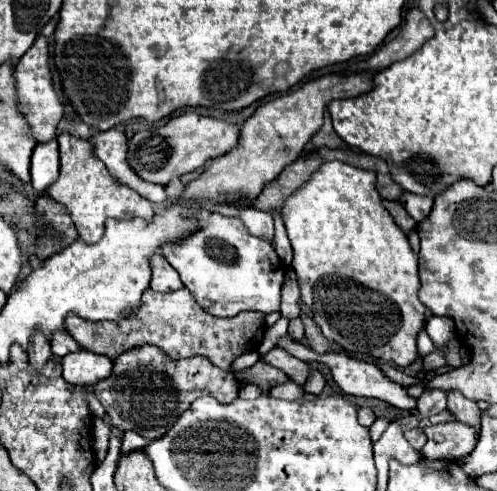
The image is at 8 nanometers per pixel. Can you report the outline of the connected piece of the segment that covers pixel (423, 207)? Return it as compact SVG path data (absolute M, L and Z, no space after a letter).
M406 192L400 202L404 204L406 212L408 212L416 222L422 222L422 220L430 214L430 210L432 210L432 206L434 206L434 200L432 200L432 198L428 198L428 196L418 196L418 194L410 194L410 192Z

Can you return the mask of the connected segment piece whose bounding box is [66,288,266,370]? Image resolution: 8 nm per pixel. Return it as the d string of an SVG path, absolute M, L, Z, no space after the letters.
M180 288L170 294L146 290L136 316L122 320L122 324L98 324L98 328L94 328L94 324L86 324L86 320L70 316L70 320L66 320L66 328L70 328L70 336L78 340L78 344L90 352L108 356L110 360L114 360L120 352L126 352L126 348L134 348L146 342L166 350L166 354L172 358L206 356L218 368L230 370L230 364L240 354L258 350L266 332L264 318L266 314L262 312L242 312L234 318L214 318L198 306L188 288Z

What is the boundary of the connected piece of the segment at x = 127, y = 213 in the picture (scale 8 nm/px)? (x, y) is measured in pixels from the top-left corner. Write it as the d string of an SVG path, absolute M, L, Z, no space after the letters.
M68 132L58 134L60 144L60 178L46 190L56 202L64 204L76 224L80 238L88 244L98 242L104 234L104 220L106 218L134 218L140 216L150 220L154 216L152 204L134 192L130 186L116 182L116 178L108 172L104 162L96 158L94 144L84 138L76 138Z

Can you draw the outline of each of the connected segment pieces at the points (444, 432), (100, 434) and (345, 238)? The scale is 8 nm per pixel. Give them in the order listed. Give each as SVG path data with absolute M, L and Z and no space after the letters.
M446 422L436 426L426 426L424 434L428 438L426 446L422 448L422 454L432 460L460 460L468 456L476 442L478 432L476 428L462 424L462 422Z
M96 418L93 422L92 450L98 462L102 462L108 450L108 438L112 430L104 420Z
M324 162L312 176L308 182L304 182L294 194L290 194L286 200L284 200L284 206L282 206L282 220L284 220L284 226L286 226L286 232L288 232L288 238L290 238L290 244L292 244L292 250L294 250L294 260L292 260L292 268L296 270L296 276L298 276L298 284L300 284L300 298L302 302L312 310L314 314L314 322L320 326L320 330L324 332L324 336L328 340L334 340L338 342L342 348L350 350L350 352L362 352L362 354L368 354L376 360L386 360L386 362L394 362L396 366L404 368L408 364L412 364L416 360L416 334L418 330L424 326L424 320L426 320L426 306L418 300L418 288L420 288L420 280L418 280L418 256L412 252L410 244L408 244L408 238L406 234L394 224L392 216L388 214L388 210L382 206L382 198L376 190L376 174L372 170L362 170L362 168L356 168L356 166L350 166L350 164L344 164L344 162Z

